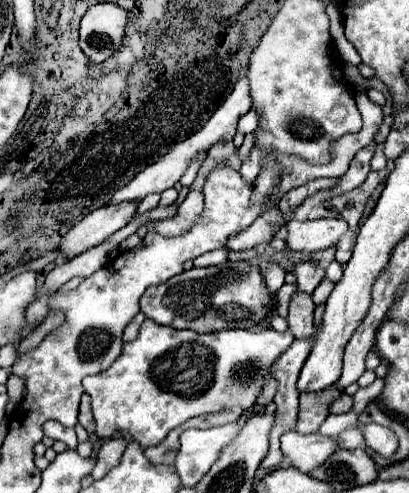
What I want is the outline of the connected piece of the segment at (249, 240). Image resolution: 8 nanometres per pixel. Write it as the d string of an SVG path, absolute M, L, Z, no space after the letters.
M271 208L271 210L263 212L247 230L233 236L227 242L227 248L229 250L249 250L249 248L255 248L259 244L271 242L285 220L287 218L285 218L285 214L281 214L279 208Z

